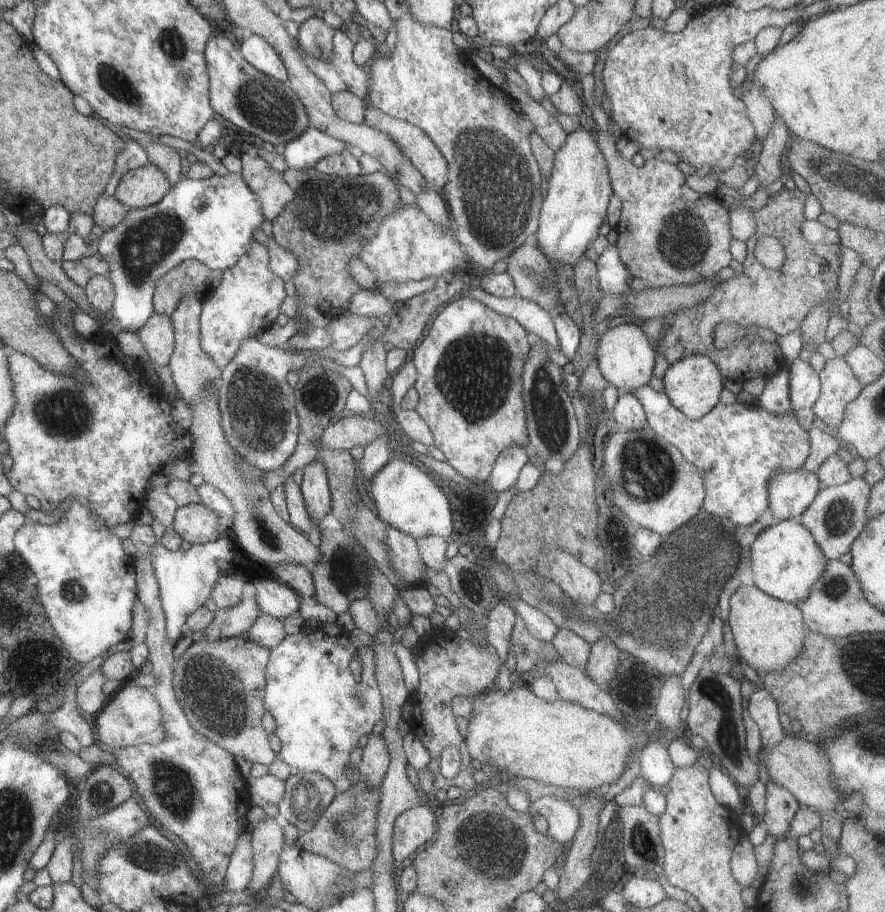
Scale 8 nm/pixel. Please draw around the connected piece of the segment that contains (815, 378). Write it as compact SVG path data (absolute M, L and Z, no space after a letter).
M796 358L788 364L790 368L790 403L791 409L798 411L812 408L820 398L820 376L809 362Z

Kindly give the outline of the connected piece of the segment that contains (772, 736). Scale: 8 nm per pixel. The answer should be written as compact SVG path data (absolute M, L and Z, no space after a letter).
M766 689L756 690L749 697L750 717L758 725L761 740L766 744L776 744L784 738L786 732L782 728L779 720L779 709L776 700L770 696Z

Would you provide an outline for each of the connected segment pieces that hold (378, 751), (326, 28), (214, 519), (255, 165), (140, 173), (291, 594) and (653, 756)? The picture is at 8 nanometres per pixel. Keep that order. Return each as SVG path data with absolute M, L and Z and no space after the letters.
M368 734L368 742L362 751L361 761L355 767L358 779L366 782L368 788L381 787L391 765L384 738L381 735Z
M313 16L300 26L298 44L312 58L330 58L333 46L334 28L331 28L322 18Z
M188 504L176 512L173 528L190 544L206 544L220 538L218 515L206 504Z
M248 152L241 158L242 174L246 183L253 188L261 200L261 208L266 220L272 221L282 212L282 208L294 200L294 190L284 182L282 173L274 170L262 156Z
M148 163L142 168L126 172L126 174L120 178L120 182L118 182L118 188L116 188L114 197L118 202L122 202L127 209L149 208L150 206L157 205L158 202L161 202L162 198L165 198L166 194L170 192L169 181L170 179L160 167Z
M275 579L252 583L256 587L255 600L261 614L268 614L278 620L297 615L302 598L292 588Z
M653 738L643 748L639 756L640 776L648 782L652 788L661 788L668 784L677 770L672 764L672 758L668 755L669 740L665 738Z

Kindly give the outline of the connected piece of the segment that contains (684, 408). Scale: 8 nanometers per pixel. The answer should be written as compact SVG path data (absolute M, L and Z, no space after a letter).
M691 355L671 364L662 378L664 393L670 402L687 418L699 420L710 413L719 404L719 397L723 390L725 379L718 371L718 366L703 355Z

